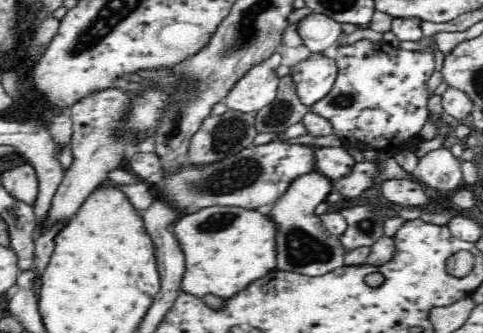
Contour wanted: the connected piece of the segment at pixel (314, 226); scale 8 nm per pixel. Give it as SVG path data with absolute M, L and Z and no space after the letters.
M315 169L308 173L297 175L288 186L286 193L264 210L268 221L275 227L275 269L292 271L300 275L316 277L344 266L344 255L347 250L330 233L316 214L316 207L327 202L327 197L333 192L332 180Z

